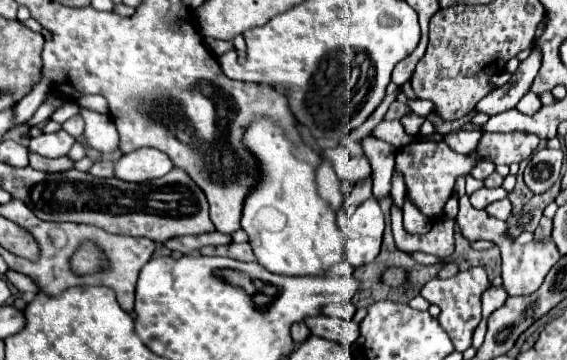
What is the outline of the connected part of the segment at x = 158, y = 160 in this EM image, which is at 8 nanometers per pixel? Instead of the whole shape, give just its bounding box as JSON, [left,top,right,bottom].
[114,148,172,182]

